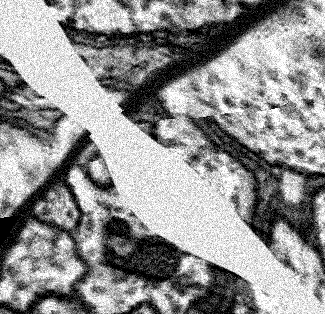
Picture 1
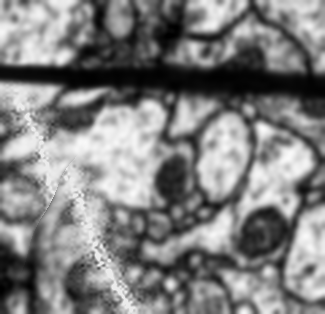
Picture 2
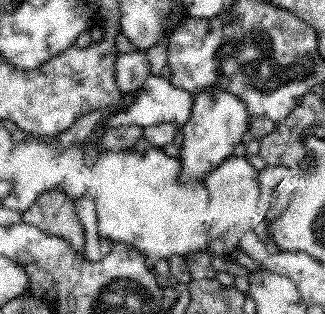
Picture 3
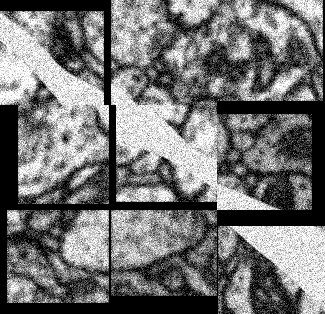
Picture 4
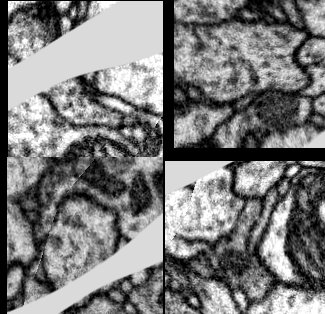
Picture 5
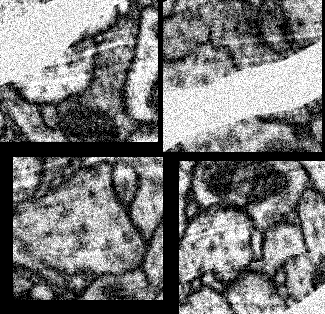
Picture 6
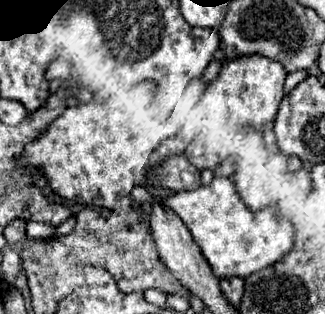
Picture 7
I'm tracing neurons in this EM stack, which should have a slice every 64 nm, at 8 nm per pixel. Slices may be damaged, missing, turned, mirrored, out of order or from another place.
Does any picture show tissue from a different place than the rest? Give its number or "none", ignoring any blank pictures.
1

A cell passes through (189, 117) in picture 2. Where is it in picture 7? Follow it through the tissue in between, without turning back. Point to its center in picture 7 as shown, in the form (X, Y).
(247, 92)

